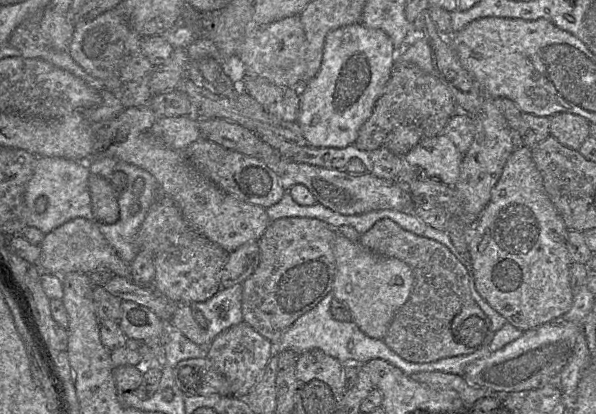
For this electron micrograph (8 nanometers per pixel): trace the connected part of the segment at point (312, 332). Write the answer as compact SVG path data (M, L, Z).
M332 292L328 293L313 309L301 315L284 332L278 342L274 343L274 354L284 350L293 350L298 355L311 349L319 349L329 356L339 360L342 364L365 364L372 359L383 359L401 369L406 375L411 376L418 372L440 371L456 375L464 375L465 367L480 358L489 356L508 343L518 339L524 333L511 323L507 322L501 329L495 332L491 343L471 354L446 357L429 363L409 362L393 350L391 350L383 339L374 339L363 333L353 321L338 321L331 314L331 302L334 299Z

